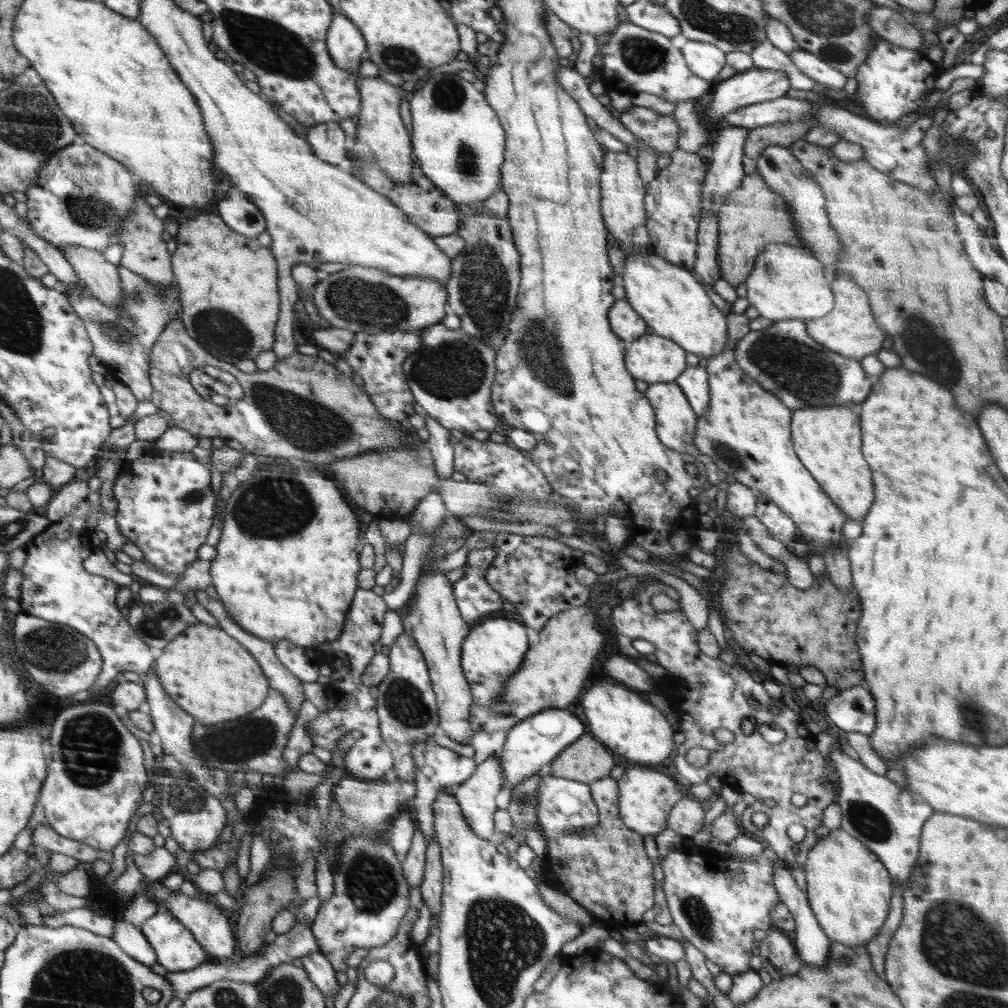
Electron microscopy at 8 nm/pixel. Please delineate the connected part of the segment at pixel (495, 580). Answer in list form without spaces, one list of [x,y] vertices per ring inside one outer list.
[[[500,532],[496,534],[492,548],[495,557],[485,570],[484,580],[498,594],[501,594],[504,600],[508,600],[516,606],[516,614],[522,617],[524,626],[528,626],[538,633],[541,632],[552,616],[556,616],[567,609],[576,609],[586,604],[588,598],[592,597],[590,587],[578,584],[575,579],[576,558],[572,556],[572,548],[568,548],[556,539]]]

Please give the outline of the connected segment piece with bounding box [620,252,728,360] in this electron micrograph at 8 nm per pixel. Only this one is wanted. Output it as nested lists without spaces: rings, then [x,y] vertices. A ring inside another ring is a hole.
[[[656,252],[629,254],[622,275],[626,300],[649,323],[652,332],[678,343],[686,352],[708,360],[725,350],[728,337],[727,316],[716,310],[702,284],[688,269],[671,263]]]

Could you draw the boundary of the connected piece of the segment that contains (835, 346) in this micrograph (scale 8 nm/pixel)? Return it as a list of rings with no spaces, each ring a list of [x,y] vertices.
[[[844,276],[835,278],[833,282],[834,294],[838,294],[836,296],[838,304],[834,306],[834,310],[830,314],[826,314],[826,318],[808,320],[808,333],[814,334],[814,338],[819,343],[830,346],[830,350],[834,350],[842,356],[861,360],[868,354],[876,354],[882,348],[884,332],[878,328],[880,324],[873,314],[872,304],[866,298],[864,290],[858,286],[858,283],[854,283],[850,278]]]

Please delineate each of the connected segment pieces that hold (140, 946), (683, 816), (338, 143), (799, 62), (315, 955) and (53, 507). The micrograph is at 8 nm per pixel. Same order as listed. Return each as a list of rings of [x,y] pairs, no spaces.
[[[118,920],[113,939],[130,955],[148,966],[158,962],[158,953],[141,928]]]
[[[684,796],[673,806],[668,818],[668,828],[686,837],[694,836],[702,830],[705,813],[703,801]]]
[[[323,122],[309,128],[306,140],[318,159],[338,165],[347,158],[346,134],[338,122]]]
[[[793,50],[788,56],[796,68],[816,83],[824,84],[829,88],[843,88],[847,76],[832,68],[828,62],[807,50]]]
[[[319,951],[312,952],[301,958],[303,969],[309,974],[309,978],[316,983],[318,990],[326,998],[334,998],[340,992],[340,985],[336,981],[336,971],[330,961]]]
[[[74,481],[58,489],[56,496],[49,502],[47,514],[49,519],[58,523],[77,510],[93,492],[88,481]]]

